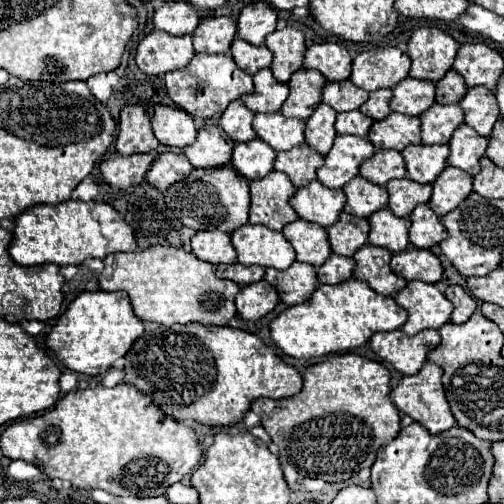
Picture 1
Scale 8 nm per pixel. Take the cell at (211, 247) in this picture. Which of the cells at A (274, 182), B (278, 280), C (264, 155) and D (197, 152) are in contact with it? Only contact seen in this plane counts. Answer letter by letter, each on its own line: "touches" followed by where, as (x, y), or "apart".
A: apart
B: apart
C: apart
D: apart

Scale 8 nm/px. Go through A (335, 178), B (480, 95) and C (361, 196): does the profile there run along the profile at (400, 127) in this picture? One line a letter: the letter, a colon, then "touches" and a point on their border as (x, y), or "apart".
A: touches (370, 142)
B: apart
C: apart

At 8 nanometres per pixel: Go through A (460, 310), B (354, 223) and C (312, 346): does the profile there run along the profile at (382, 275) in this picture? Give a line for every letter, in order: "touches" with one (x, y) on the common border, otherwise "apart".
A: apart
B: touches (358, 247)
C: touches (370, 287)

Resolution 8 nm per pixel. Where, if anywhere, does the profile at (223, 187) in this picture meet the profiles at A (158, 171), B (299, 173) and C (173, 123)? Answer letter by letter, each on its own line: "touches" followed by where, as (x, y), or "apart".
A: touches (179, 180)
B: apart
C: apart

